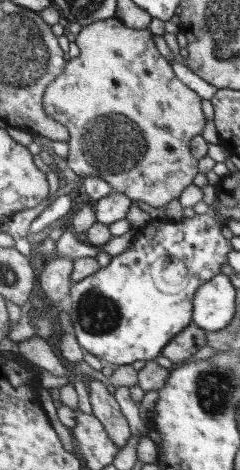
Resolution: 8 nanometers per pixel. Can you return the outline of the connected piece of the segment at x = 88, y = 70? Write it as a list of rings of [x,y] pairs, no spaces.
[[[116,16],[110,19],[98,20],[88,24],[75,36],[71,37],[79,47],[80,54],[67,61],[63,72],[53,82],[48,84],[43,95],[43,109],[45,114],[64,127],[70,135],[68,145],[68,156],[66,158],[69,168],[81,178],[94,177],[105,180],[113,192],[120,192],[128,196],[132,201],[141,200],[153,206],[153,208],[166,207],[171,200],[179,198],[185,188],[193,185],[193,180],[199,173],[198,160],[191,154],[191,140],[203,133],[206,125],[205,116],[201,108],[202,98],[191,90],[175,74],[172,65],[165,60],[153,42],[152,33],[148,28],[139,30],[125,26]]]

